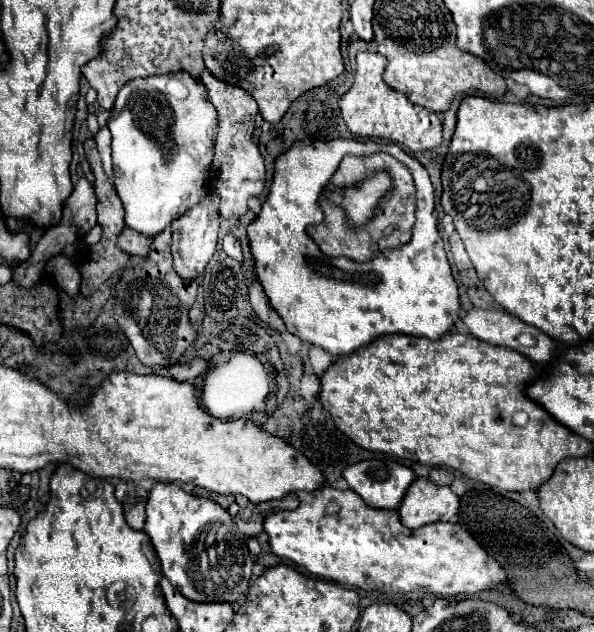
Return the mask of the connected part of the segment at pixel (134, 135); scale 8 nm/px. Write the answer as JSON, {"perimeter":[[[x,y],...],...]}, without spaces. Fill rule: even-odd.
{"perimeter":[[[178,72],[130,80],[118,92],[108,128],[112,132],[114,186],[124,204],[128,228],[144,236],[156,236],[206,196],[218,120],[214,104],[210,104],[198,78]],[[140,116],[160,116],[160,128],[166,126],[168,146],[158,144],[154,132],[144,122],[140,124]]]}

